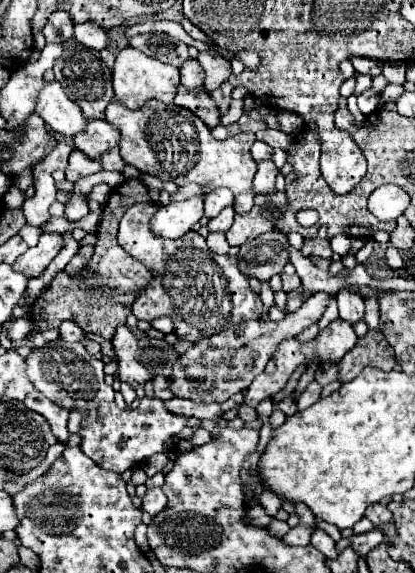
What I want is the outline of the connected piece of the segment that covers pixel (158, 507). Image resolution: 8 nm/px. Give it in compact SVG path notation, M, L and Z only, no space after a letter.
M156 487L156 489L148 489L148 493L144 495L142 509L148 511L152 517L156 517L166 507L166 503L168 503L168 499L166 499L164 491L160 487Z

